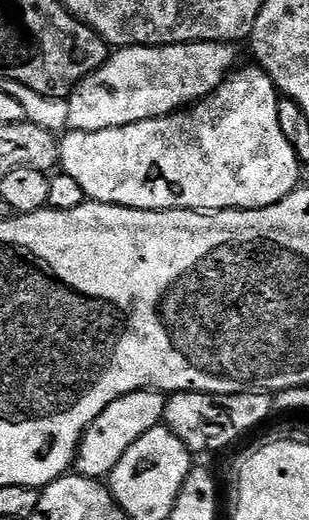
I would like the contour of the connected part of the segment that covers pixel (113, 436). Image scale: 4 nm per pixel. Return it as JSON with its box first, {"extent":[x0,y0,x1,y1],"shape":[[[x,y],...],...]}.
{"extent":[76,388,166,478],"shape":[[[150,388],[115,399],[115,403],[111,403],[111,407],[107,407],[107,411],[103,411],[103,415],[99,415],[82,435],[81,446],[77,448],[76,472],[82,477],[108,478],[131,446],[139,443],[147,431],[164,422],[166,400],[166,394]]]}

